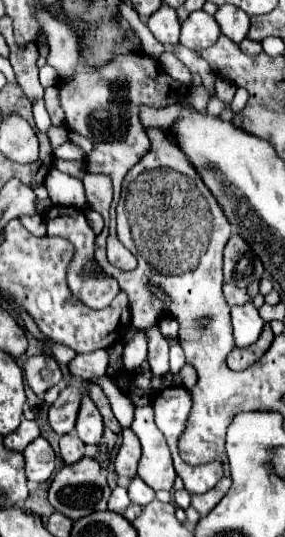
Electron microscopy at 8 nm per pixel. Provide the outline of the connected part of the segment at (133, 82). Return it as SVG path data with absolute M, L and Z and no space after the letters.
M122 53L122 55L112 57L112 61L108 61L106 65L100 65L100 67L90 67L86 63L86 59L80 57L78 65L74 69L74 77L58 83L58 97L60 97L60 105L66 113L68 129L74 129L76 133L84 135L86 139L90 139L94 143L94 151L90 155L86 155L86 171L88 173L104 173L112 179L114 201L118 201L118 197L120 197L120 189L122 189L122 181L124 181L126 173L150 151L148 129L140 123L140 107L148 105L154 109L162 109L162 107L168 107L174 103L186 105L188 89L190 89L188 85L174 81L160 67L160 63L146 53Z

